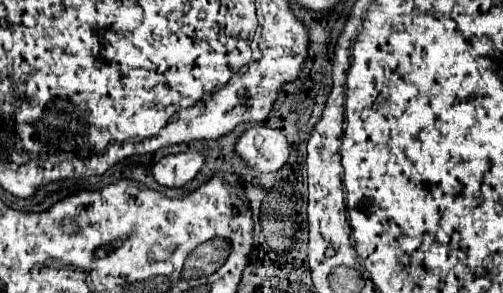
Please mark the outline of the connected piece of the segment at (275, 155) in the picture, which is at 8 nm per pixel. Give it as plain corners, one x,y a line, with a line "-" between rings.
252,126
239,138
235,152
255,170
277,172
287,164
290,144
278,130

